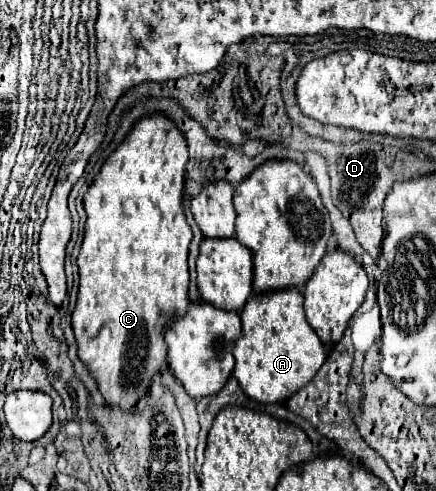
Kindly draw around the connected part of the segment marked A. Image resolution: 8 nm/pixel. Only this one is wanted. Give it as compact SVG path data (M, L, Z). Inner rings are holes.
M277 290L251 296L241 312L241 322L243 332L233 348L233 376L241 390L259 404L275 404L291 398L313 380L327 358L323 342L305 320L303 294L299 290Z

